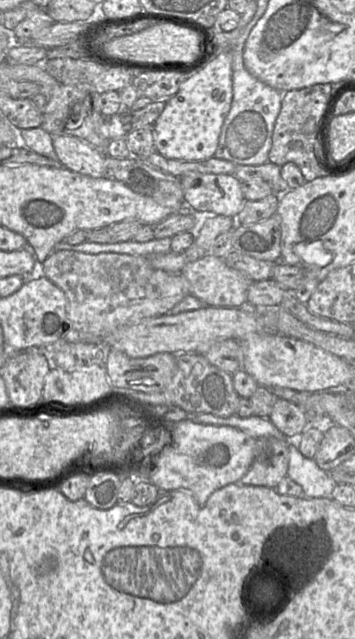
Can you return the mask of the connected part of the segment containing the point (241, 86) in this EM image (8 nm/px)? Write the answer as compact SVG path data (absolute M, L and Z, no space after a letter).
M236 48L232 64L233 100L231 109L222 125L214 157L235 165L258 166L269 162L272 136L276 119L281 110L283 92L252 76L245 67L243 50Z

